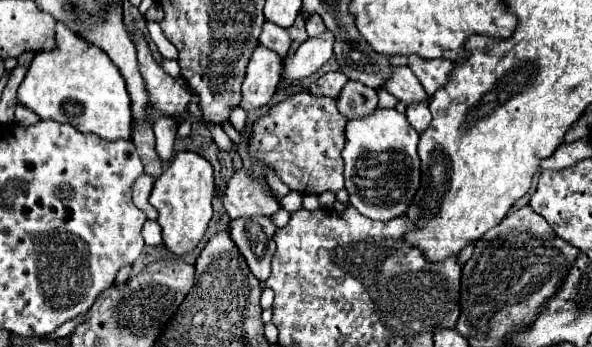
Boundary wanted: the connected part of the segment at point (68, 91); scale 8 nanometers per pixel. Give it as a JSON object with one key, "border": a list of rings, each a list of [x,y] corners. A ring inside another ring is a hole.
{"border":[[[56,22],[56,48],[34,56],[18,88],[18,100],[40,118],[72,124],[80,132],[90,132],[104,140],[132,138],[130,96],[120,70],[104,50],[84,42],[62,22]]]}

